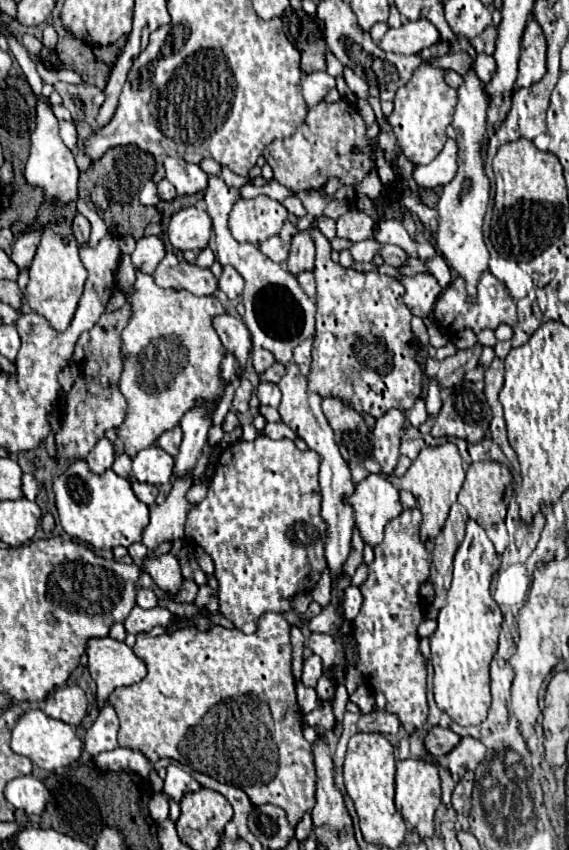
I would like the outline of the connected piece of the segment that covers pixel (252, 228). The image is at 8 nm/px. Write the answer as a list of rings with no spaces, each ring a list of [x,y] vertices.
[[[258,195],[254,199],[238,199],[230,213],[230,231],[236,241],[260,245],[264,239],[278,235],[288,211],[282,203]]]

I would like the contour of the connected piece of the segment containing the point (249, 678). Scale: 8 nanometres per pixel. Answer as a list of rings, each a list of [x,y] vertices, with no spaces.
[[[264,613],[260,615],[258,623],[256,623],[256,631],[252,635],[244,635],[238,629],[224,629],[220,625],[214,625],[212,629],[200,631],[196,627],[186,627],[186,629],[178,629],[174,633],[164,633],[164,635],[150,635],[148,631],[138,633],[136,635],[136,643],[134,643],[134,653],[138,659],[144,661],[148,673],[146,677],[136,683],[136,685],[128,685],[128,687],[118,687],[110,693],[110,703],[120,719],[120,733],[118,733],[118,741],[122,747],[130,747],[130,749],[140,749],[140,753],[144,753],[148,757],[148,761],[156,763],[162,757],[174,759],[182,765],[192,767],[198,773],[208,773],[210,777],[214,777],[220,783],[228,783],[234,785],[238,789],[242,789],[252,805],[264,805],[264,803],[272,803],[278,805],[286,811],[288,821],[292,827],[296,827],[300,823],[300,819],[304,817],[306,811],[312,811],[314,803],[316,803],[316,767],[312,761],[312,745],[304,739],[302,735],[302,711],[296,703],[296,689],[294,689],[294,675],[292,675],[292,645],[290,645],[290,625],[288,621],[280,615],[280,613]]]

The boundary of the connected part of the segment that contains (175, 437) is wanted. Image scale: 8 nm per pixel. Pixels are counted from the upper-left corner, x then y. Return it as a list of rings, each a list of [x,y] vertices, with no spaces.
[[[176,427],[176,429],[170,429],[170,431],[162,433],[162,435],[158,437],[156,445],[158,445],[160,449],[164,449],[166,453],[170,453],[172,457],[176,457],[178,447],[180,447],[180,441],[182,441],[182,431],[180,431],[180,427]]]

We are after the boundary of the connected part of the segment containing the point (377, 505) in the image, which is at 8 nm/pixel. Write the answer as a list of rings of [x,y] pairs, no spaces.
[[[368,475],[358,483],[354,495],[348,497],[348,503],[354,507],[362,539],[372,547],[382,541],[384,525],[404,511],[398,489],[380,475]]]

